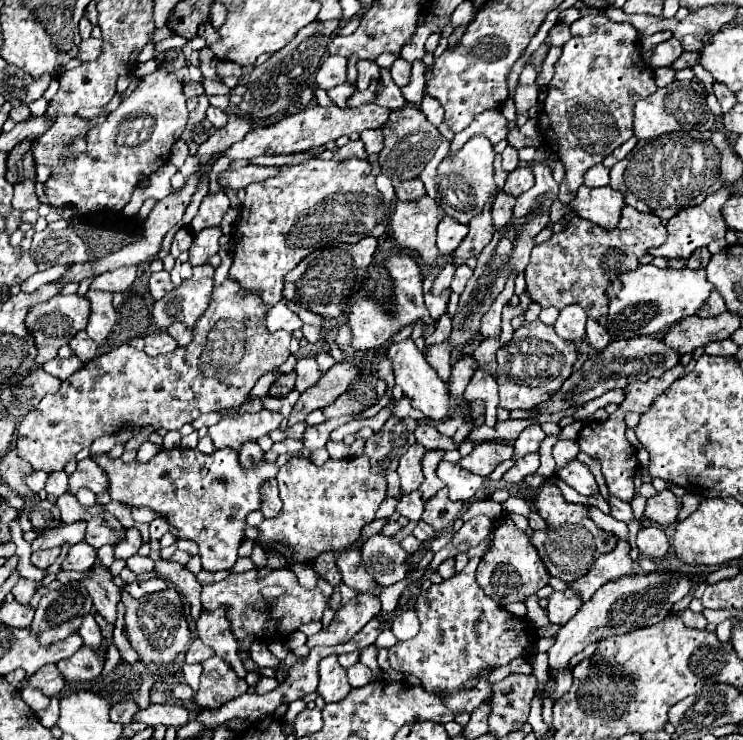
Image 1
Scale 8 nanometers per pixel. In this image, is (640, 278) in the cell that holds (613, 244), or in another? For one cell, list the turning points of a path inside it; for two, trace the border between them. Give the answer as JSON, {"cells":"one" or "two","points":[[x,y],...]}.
{"cells":"two","points":[[607,317],[609,299],[613,298],[621,290],[620,274],[635,270],[639,265]]}

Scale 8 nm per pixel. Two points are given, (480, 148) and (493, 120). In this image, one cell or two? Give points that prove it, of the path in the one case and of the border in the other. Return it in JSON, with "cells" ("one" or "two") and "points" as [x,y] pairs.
{"cells":"two","points":[[451,151],[453,153],[457,152],[470,138],[478,134],[483,134],[493,145]]}

